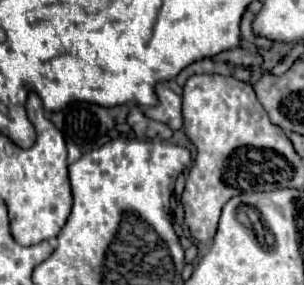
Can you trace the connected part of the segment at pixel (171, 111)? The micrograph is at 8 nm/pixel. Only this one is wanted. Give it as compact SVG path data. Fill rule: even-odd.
M166 83L156 85L156 97L158 103L154 107L144 107L144 115L166 123L174 131L182 129L182 99Z

